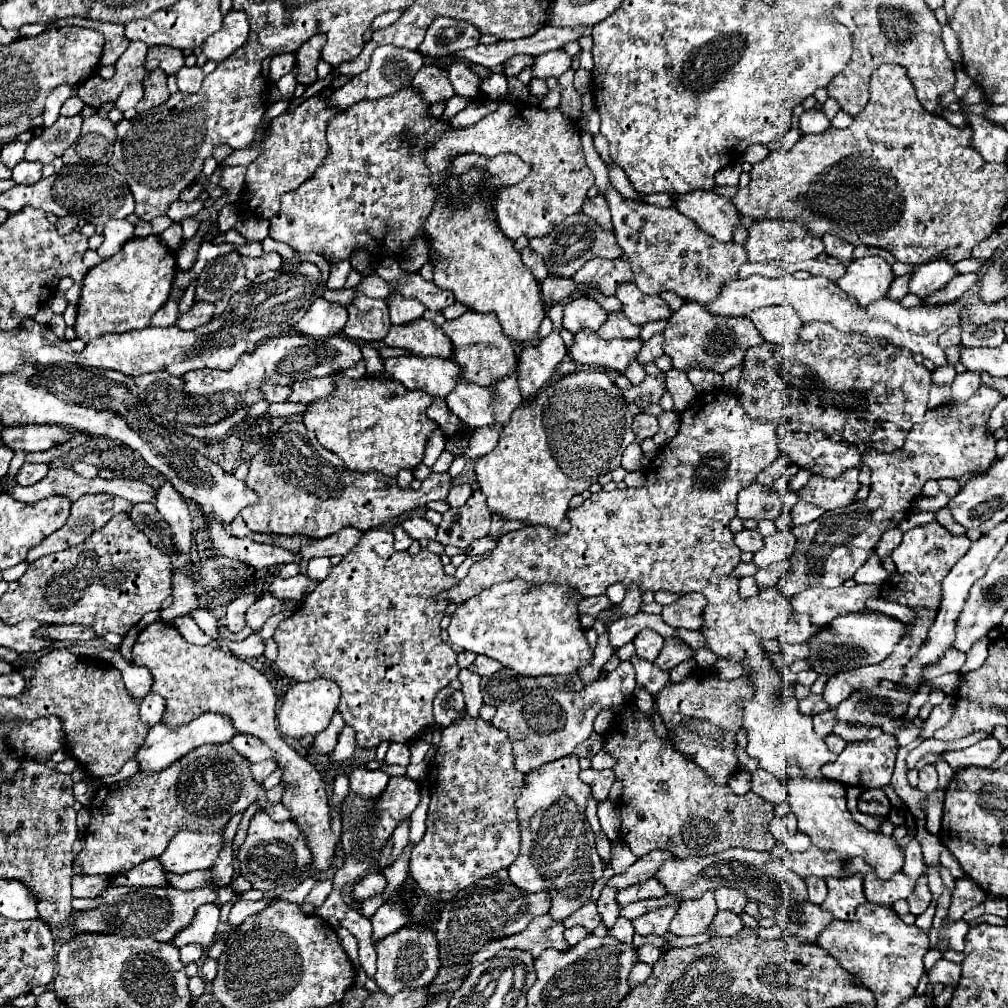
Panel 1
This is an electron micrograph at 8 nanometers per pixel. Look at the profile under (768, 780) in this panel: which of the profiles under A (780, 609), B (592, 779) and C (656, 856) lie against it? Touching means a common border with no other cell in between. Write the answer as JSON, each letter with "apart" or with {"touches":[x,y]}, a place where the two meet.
{"A":{"touches":[777,779]},"B":"apart","C":"apart"}

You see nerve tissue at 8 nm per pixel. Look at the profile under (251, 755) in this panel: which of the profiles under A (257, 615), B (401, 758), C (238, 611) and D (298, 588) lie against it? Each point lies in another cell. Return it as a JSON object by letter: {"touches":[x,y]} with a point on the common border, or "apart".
{"A":"apart","B":"apart","C":"apart","D":"apart"}

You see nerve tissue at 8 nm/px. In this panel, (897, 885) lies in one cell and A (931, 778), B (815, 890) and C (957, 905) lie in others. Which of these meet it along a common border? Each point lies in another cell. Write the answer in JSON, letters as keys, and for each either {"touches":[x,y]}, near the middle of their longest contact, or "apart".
{"A":"apart","B":"apart","C":"apart"}

